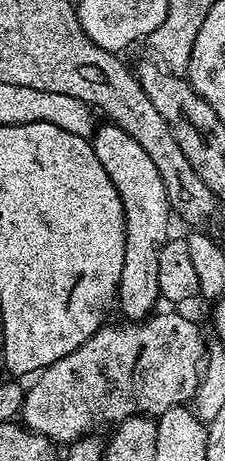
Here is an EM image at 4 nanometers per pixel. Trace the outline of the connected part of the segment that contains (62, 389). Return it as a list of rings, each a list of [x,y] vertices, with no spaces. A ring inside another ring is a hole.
[[[181,311],[161,312],[136,323],[106,323],[71,355],[36,374],[37,382],[26,388],[21,408],[25,428],[54,443],[72,443],[100,425],[113,427],[137,414],[157,419],[168,409],[192,402],[207,357],[205,337]]]

